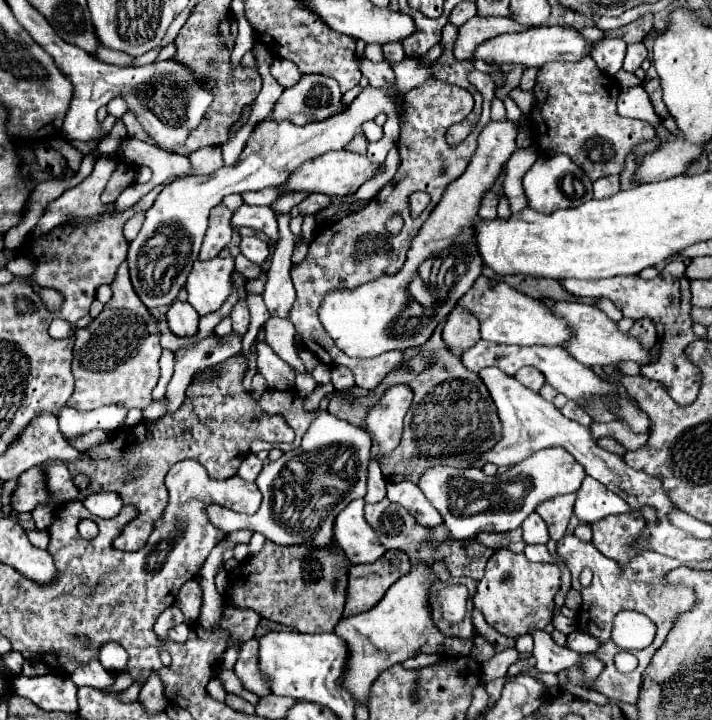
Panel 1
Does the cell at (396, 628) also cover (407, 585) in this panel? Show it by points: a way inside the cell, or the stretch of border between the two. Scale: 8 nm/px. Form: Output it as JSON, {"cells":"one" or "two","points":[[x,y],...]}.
{"cells":"one","points":[[407,607]]}

